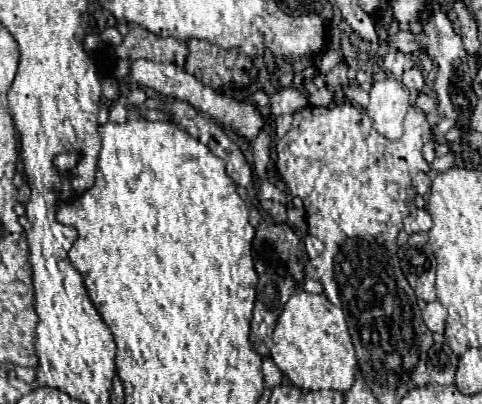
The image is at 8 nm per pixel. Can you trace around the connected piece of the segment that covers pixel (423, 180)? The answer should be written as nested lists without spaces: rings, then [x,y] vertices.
[[[417,173],[417,175],[415,175],[413,187],[415,187],[415,191],[417,191],[419,195],[425,195],[425,193],[429,191],[429,185],[431,185],[429,175],[425,175],[425,173]]]

